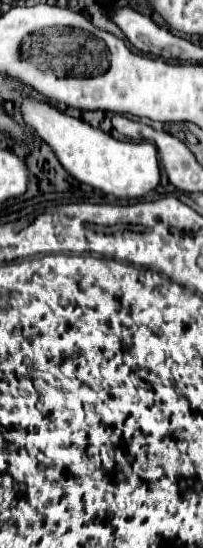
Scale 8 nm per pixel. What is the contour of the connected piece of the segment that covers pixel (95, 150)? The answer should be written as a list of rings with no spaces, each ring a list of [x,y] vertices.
[[[24,96],[20,102],[20,114],[24,122],[34,128],[36,136],[44,140],[60,160],[60,164],[78,180],[92,188],[100,188],[104,194],[116,198],[142,198],[160,184],[160,166],[156,148],[148,142],[120,142],[110,134],[94,128],[80,118],[72,118],[56,106]]]

